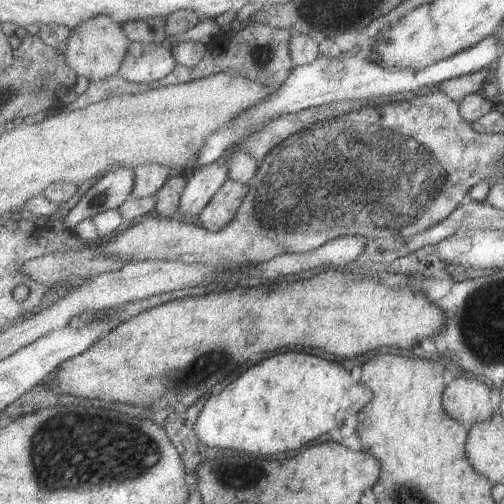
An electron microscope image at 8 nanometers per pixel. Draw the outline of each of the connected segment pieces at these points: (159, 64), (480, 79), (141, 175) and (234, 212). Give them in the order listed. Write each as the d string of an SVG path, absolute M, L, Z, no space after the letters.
M132 41L119 74L134 83L151 84L163 80L177 65L171 47Z
M493 66L485 67L471 74L443 81L431 90L441 91L460 103L467 95L482 92L485 83L492 81L493 72Z
M157 163L141 165L133 168L136 172L136 185L133 196L137 198L150 197L158 194L165 183L176 172Z
M227 179L221 190L198 216L197 222L213 232L225 229L238 216L239 209L242 208L251 187L251 183Z

